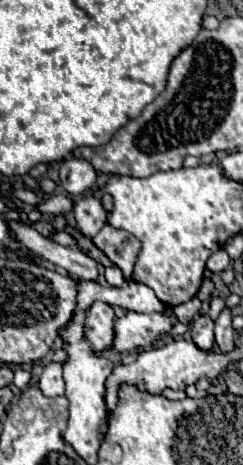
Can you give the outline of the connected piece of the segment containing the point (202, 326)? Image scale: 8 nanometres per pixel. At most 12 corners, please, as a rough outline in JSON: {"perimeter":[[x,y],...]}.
{"perimeter":[[197,316],[191,322],[193,344],[213,350],[213,320]]}

